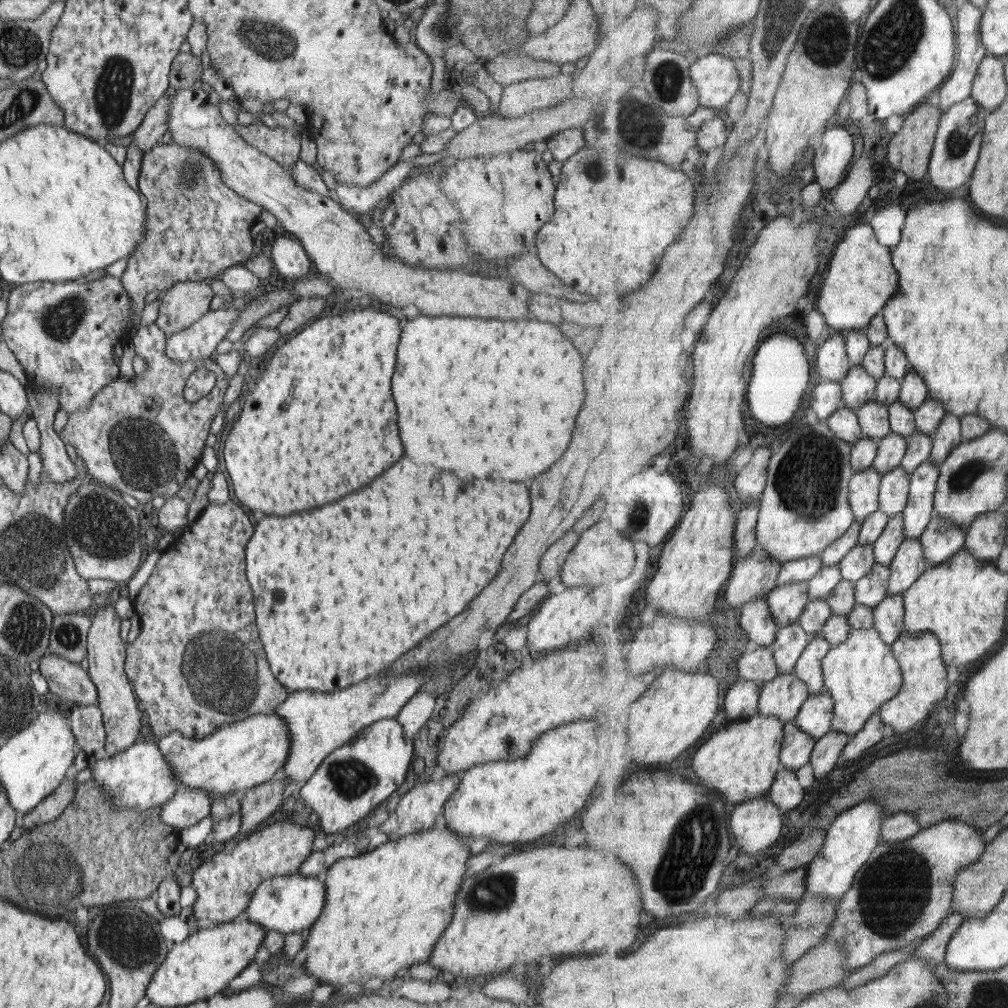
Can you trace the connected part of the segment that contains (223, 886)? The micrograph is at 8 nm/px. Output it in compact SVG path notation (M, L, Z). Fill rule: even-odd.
M286 822L274 823L269 826L262 826L258 831L238 842L232 848L228 846L226 850L208 858L196 869L191 882L192 887L196 889L196 902L192 906L195 918L208 918L208 920L213 920L218 924L244 915L253 892L264 879L275 877L276 875L291 875L298 872L301 864L312 854L315 838L316 832L314 832L312 827L288 824Z

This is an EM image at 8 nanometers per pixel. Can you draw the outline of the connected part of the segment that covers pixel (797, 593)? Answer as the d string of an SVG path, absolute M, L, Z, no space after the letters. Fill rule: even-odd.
M798 582L792 585L778 585L768 596L772 611L781 627L798 622L808 605L813 601L810 595L811 582Z

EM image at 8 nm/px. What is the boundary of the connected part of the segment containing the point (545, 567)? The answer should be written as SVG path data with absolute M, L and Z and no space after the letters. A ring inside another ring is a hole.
M570 530L563 538L552 544L540 559L539 579L544 583L552 583L554 576L561 574L561 566L566 560L566 554L572 546L576 545L579 538L578 533Z

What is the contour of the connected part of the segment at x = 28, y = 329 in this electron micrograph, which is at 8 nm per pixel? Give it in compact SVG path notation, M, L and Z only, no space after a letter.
M107 274L102 278L98 278L98 280L90 280L90 282L85 280L71 280L64 282L34 281L24 283L13 287L7 302L8 314L6 318L2 320L1 324L2 340L6 342L12 354L16 356L16 360L22 365L28 380L33 383L34 387L40 387L40 390L42 390L42 387L46 387L46 389L48 389L48 387L56 387L56 389L58 389L58 393L60 393L60 398L58 398L58 410L62 409L70 416L70 413L74 411L86 409L86 407L92 403L92 397L100 392L100 389L102 389L104 385L112 381L114 377L120 376L120 366L116 364L114 360L114 346L118 343L124 346L128 343L128 340L130 340L127 317L131 314L131 310L134 310L134 308L132 308L132 300L128 298L128 294L126 294L126 290L124 290L124 286L122 286L121 279Z

